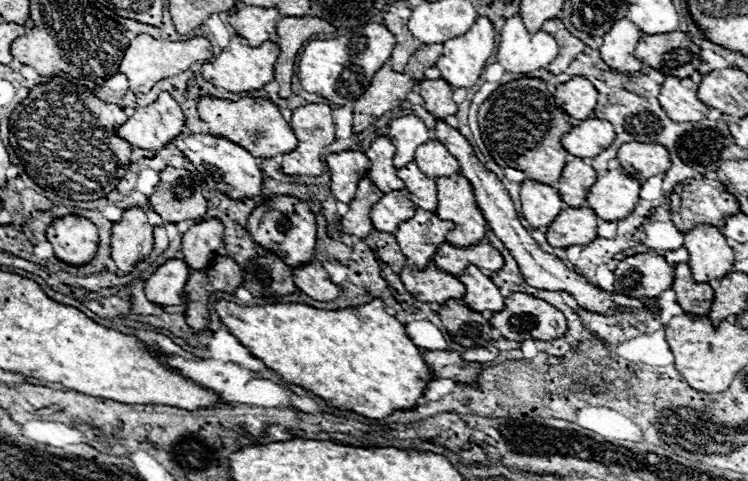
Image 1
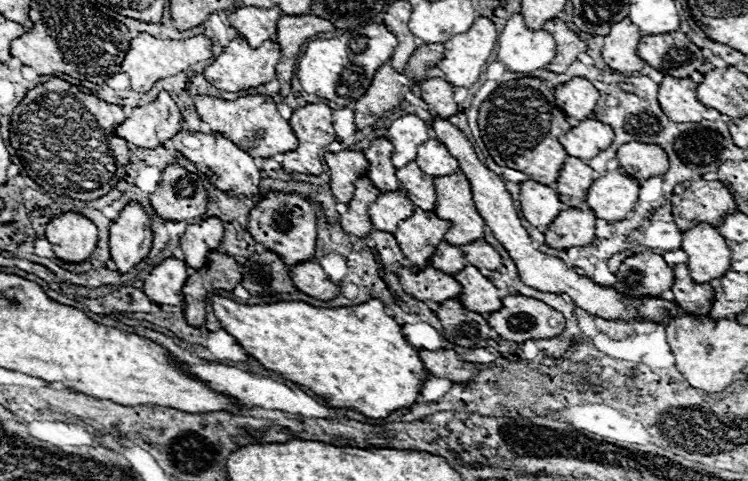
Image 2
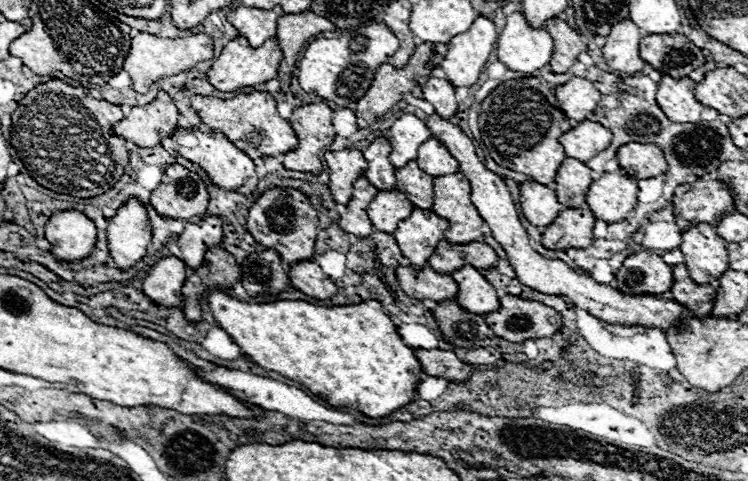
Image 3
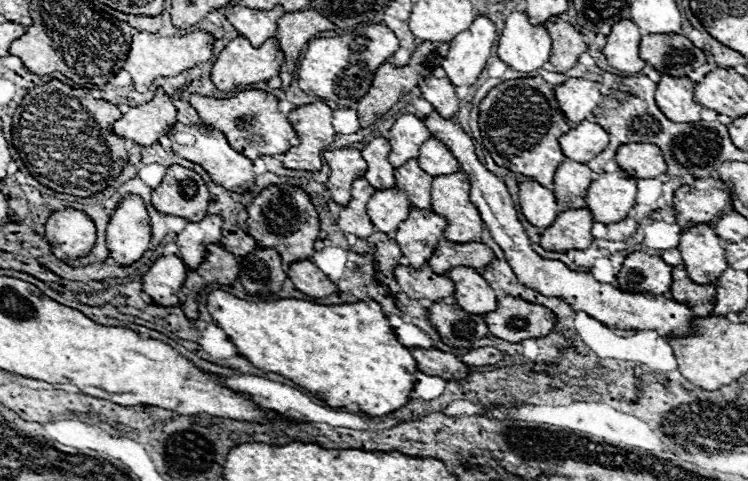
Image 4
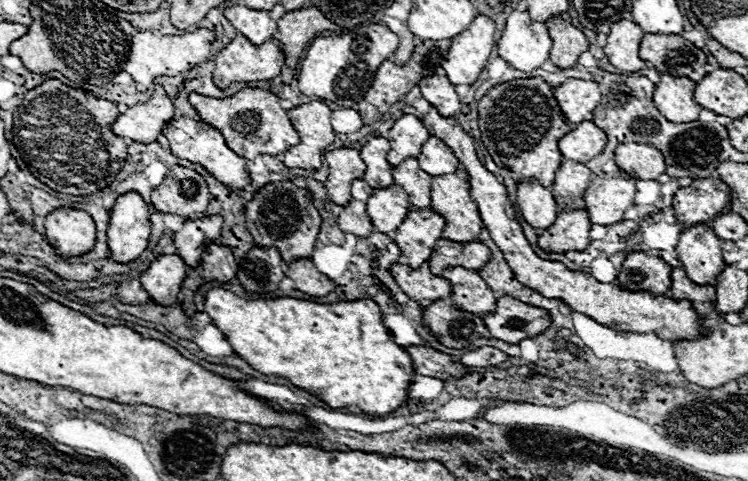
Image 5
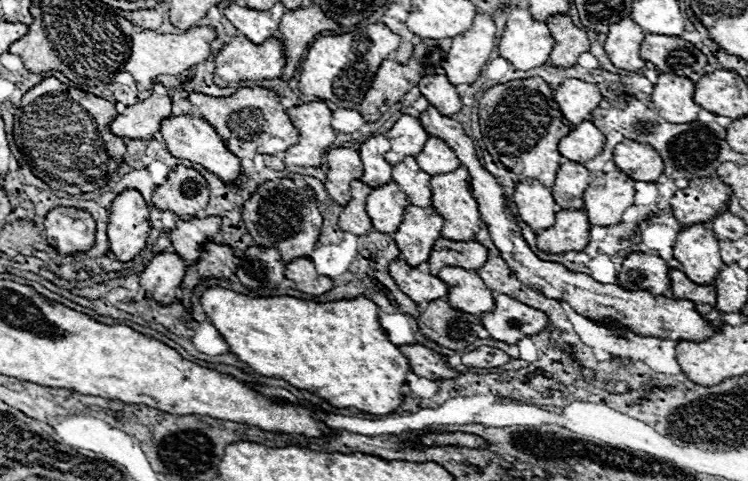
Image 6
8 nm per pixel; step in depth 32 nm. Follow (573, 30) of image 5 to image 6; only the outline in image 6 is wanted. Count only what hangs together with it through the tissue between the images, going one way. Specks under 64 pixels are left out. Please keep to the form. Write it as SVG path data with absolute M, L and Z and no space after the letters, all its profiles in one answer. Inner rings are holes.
M554 14L546 20L552 36L554 36L554 48L552 48L552 64L560 68L574 66L576 58L582 52L590 50L590 42L586 32L574 26L574 22L564 14Z

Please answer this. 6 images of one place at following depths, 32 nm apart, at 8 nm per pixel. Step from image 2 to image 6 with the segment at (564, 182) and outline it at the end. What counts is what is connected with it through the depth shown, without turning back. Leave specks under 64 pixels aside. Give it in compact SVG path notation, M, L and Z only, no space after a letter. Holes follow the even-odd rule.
M566 160L556 174L556 182L550 188L552 198L556 200L556 204L562 210L580 210L584 208L582 196L584 196L584 188L588 188L592 180L592 174L582 166L582 164L574 164L570 160Z

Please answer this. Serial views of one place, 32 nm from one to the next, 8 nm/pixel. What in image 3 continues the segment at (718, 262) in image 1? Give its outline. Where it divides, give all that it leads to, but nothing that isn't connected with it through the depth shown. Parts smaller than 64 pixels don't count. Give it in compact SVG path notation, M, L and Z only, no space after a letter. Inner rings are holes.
M698 224L682 232L680 252L686 258L692 280L698 284L710 284L724 268L730 268L724 242L710 224Z

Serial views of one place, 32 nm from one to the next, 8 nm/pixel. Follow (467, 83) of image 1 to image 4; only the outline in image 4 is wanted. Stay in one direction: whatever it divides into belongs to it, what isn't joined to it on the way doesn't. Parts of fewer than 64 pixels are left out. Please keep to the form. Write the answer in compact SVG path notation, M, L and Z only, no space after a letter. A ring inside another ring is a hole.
M478 16L468 32L450 40L448 56L442 68L454 86L472 86L486 66L486 60L498 40L496 26L490 18Z

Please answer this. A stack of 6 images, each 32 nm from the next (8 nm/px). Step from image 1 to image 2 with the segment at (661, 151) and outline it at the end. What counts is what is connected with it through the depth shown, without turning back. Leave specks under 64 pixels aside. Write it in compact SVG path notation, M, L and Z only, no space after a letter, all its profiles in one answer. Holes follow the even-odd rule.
M640 142L622 144L616 158L618 158L620 166L630 176L636 176L638 180L666 174L668 166L670 166L664 150L656 144L640 144Z

